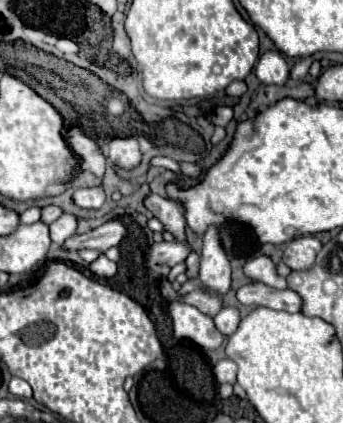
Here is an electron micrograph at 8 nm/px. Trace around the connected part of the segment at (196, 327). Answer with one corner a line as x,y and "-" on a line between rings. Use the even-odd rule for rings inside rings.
171,303
169,315
173,319
173,333
177,339
189,339
203,351
217,349
223,343
223,335
215,329
213,319
203,315
197,307

